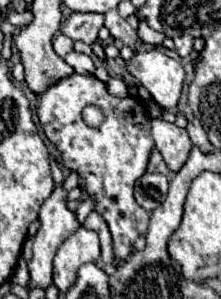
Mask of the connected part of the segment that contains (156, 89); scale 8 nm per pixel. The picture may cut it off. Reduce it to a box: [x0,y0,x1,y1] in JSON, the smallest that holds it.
[127,49,185,109]

